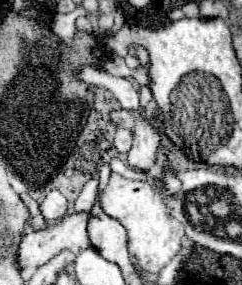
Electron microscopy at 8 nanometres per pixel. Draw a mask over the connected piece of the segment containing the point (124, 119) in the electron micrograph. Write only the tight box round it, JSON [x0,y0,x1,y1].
[112,109,160,171]

